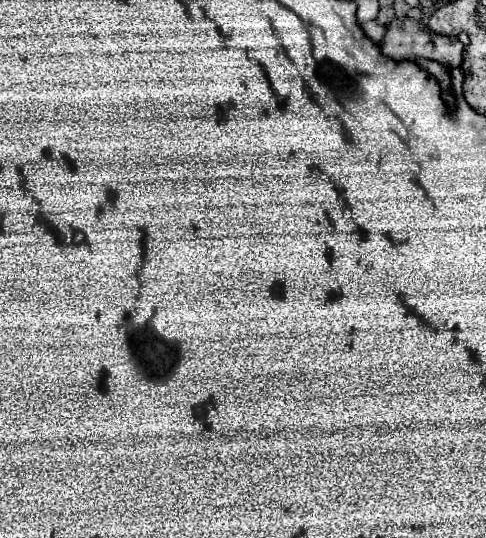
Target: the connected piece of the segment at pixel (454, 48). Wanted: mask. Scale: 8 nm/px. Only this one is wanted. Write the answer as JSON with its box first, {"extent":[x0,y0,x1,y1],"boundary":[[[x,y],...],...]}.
{"extent":[382,19,464,67],"boundary":[[[392,19],[386,27],[386,35],[382,41],[382,53],[390,59],[402,61],[402,59],[432,59],[438,61],[444,67],[460,67],[462,65],[462,53],[464,45],[458,41],[458,37],[442,37],[432,33],[422,21],[416,19]]]}

